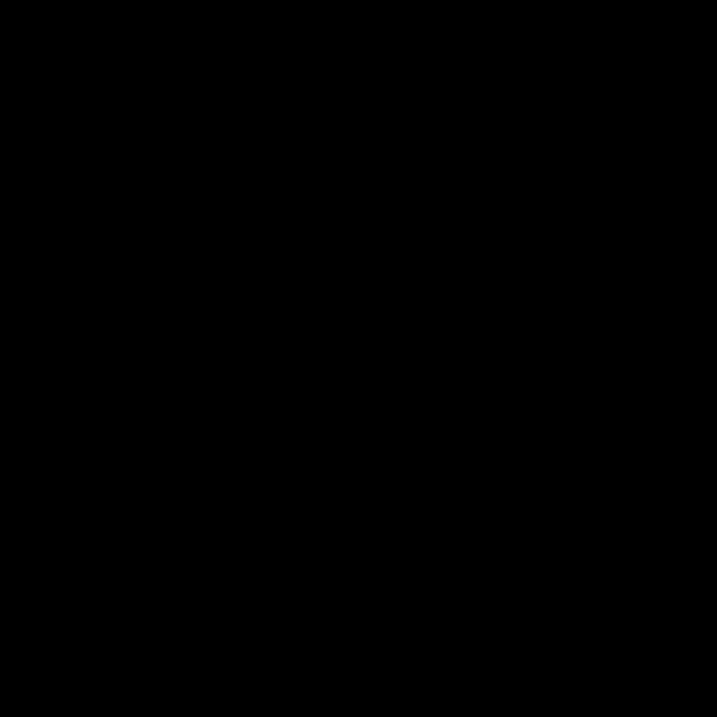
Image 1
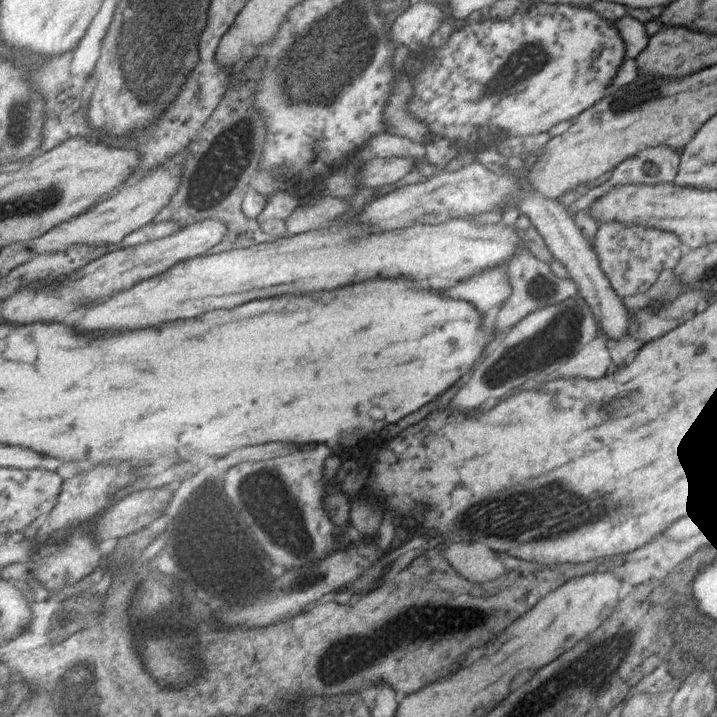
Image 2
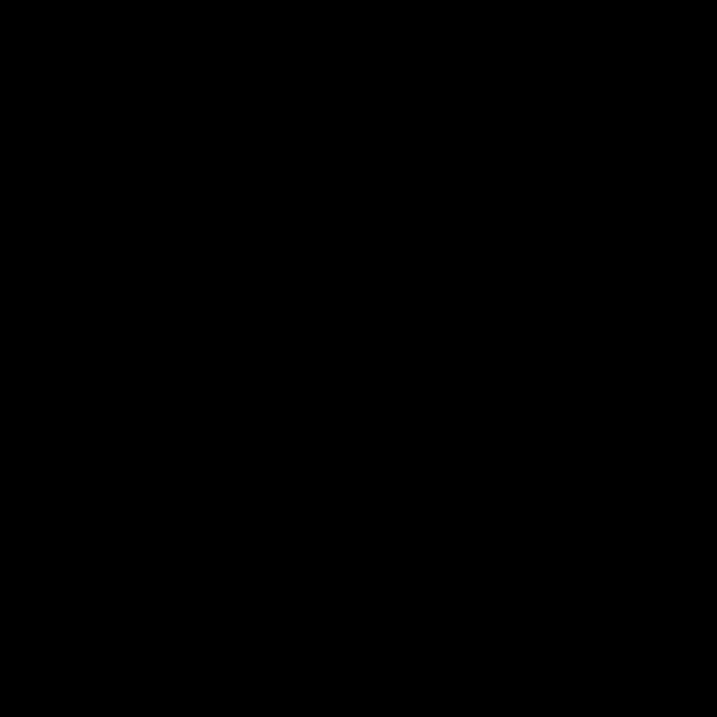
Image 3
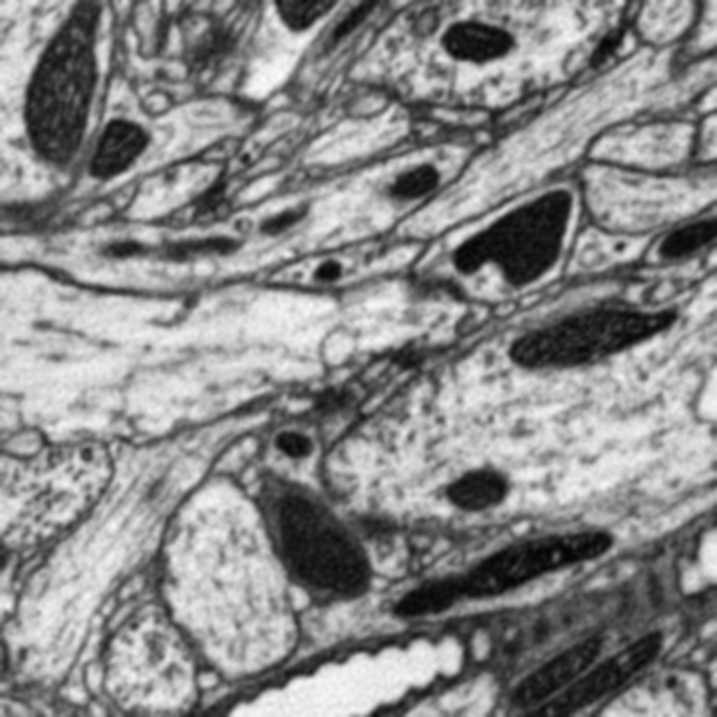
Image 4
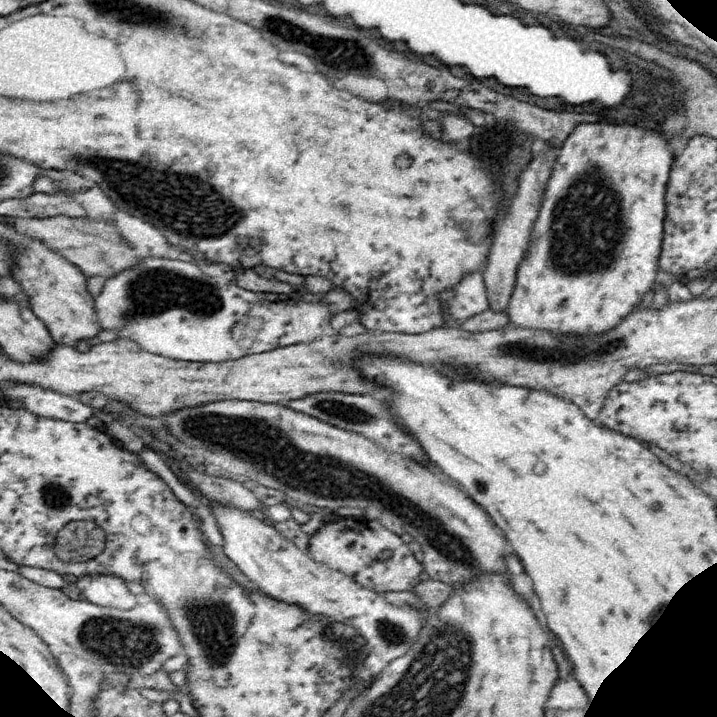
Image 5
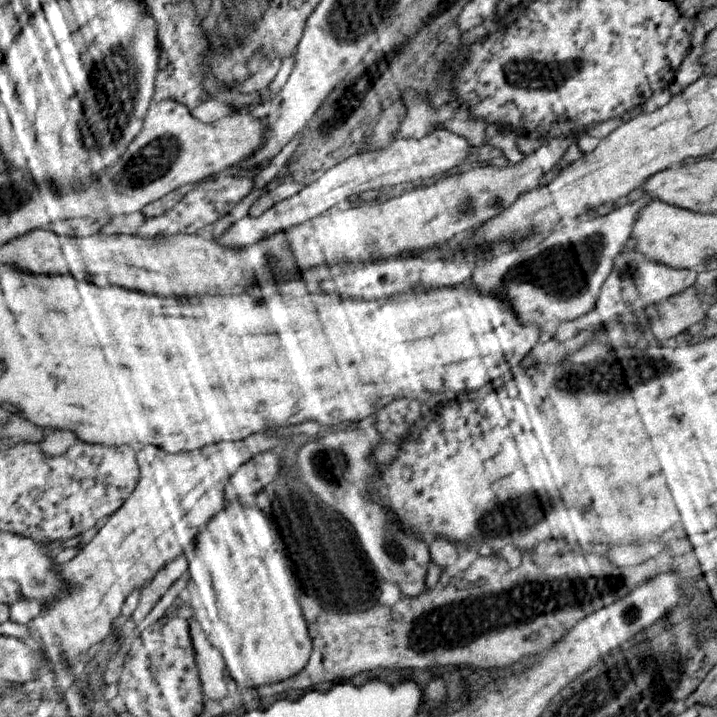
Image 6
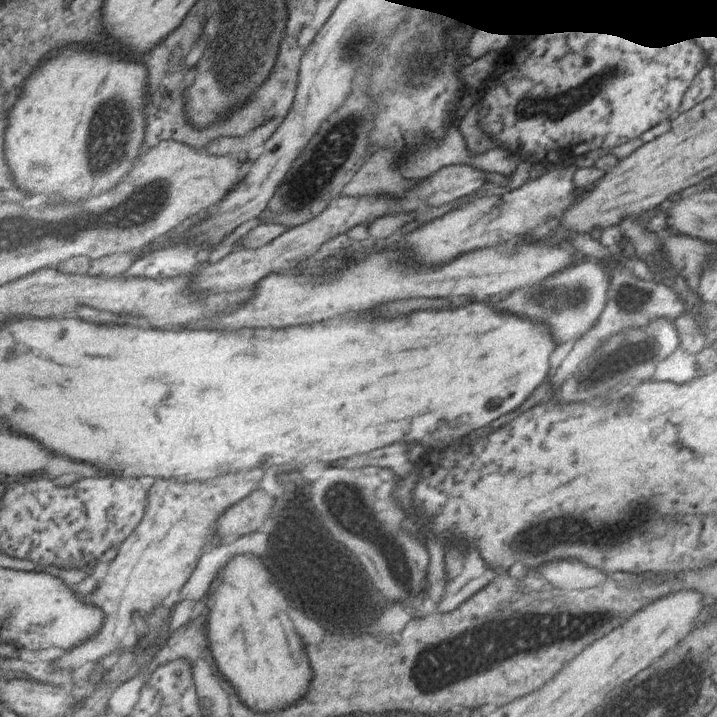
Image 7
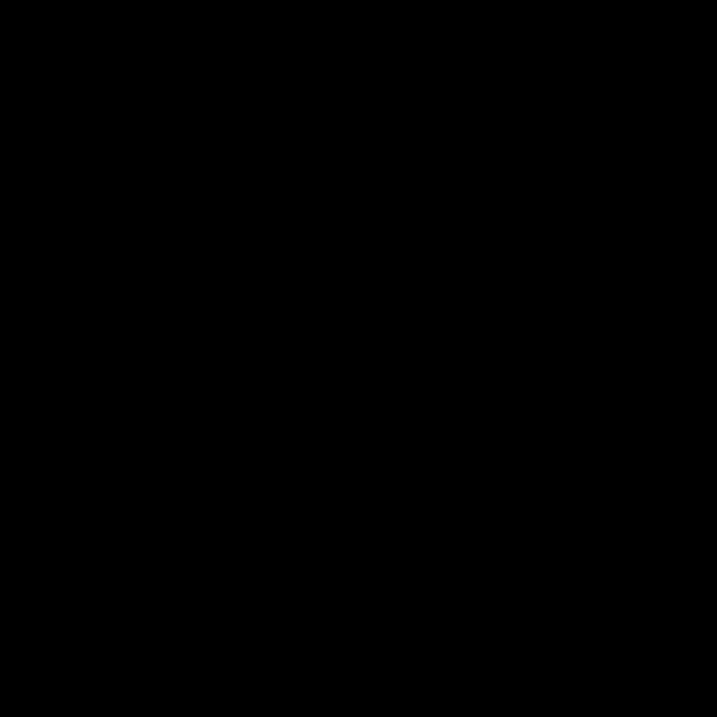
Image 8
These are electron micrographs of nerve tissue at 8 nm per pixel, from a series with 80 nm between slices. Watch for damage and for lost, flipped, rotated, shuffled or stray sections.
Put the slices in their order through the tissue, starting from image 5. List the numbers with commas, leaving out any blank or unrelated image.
5, 4, 6, 7, 2

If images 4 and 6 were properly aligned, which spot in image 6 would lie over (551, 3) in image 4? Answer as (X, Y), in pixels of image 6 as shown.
(604, 37)

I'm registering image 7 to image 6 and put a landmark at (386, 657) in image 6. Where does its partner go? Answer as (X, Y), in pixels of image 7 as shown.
(394, 689)

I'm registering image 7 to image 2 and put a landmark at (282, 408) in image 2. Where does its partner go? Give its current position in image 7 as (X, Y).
(371, 418)

